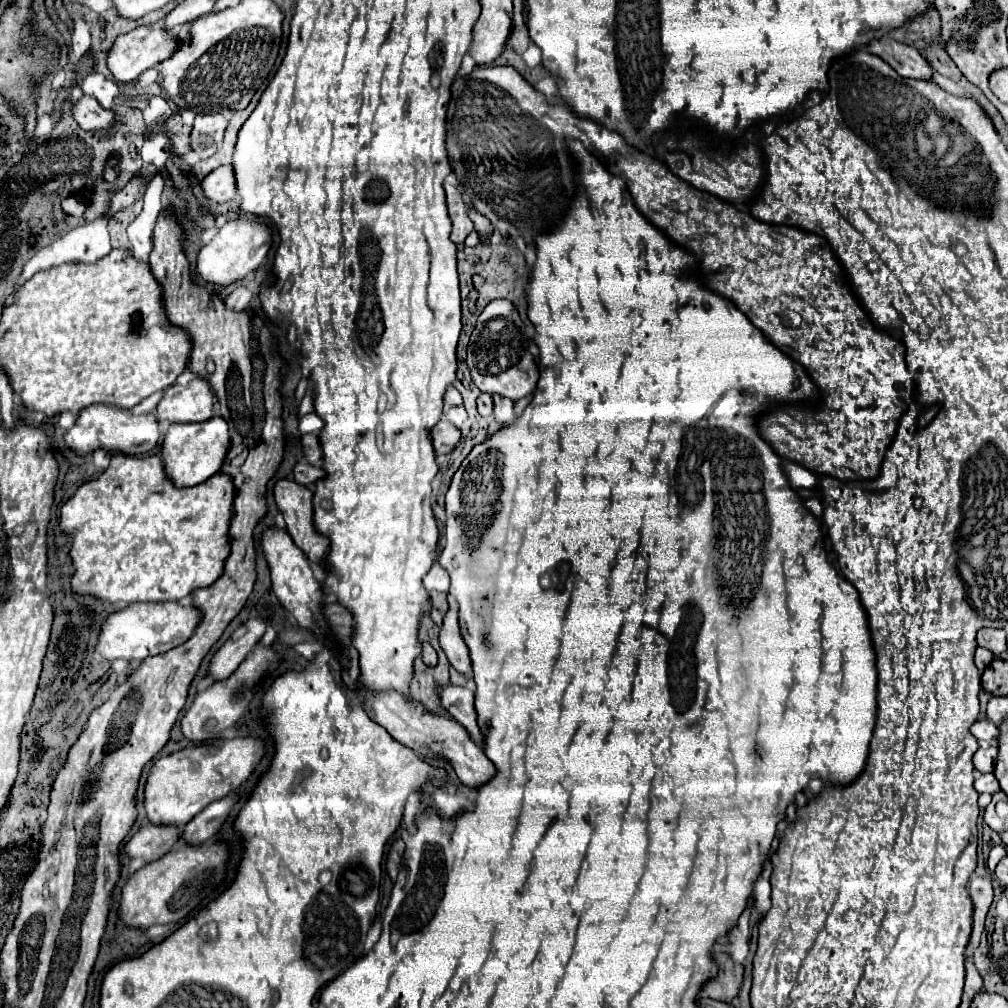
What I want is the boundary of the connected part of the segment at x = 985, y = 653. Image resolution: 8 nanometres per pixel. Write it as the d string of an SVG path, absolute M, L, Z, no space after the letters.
M978 648L978 650L976 650L976 654L974 654L974 662L976 662L976 668L978 668L980 672L984 672L984 670L986 670L986 666L988 666L992 660L994 660L994 654L992 654L990 650Z

